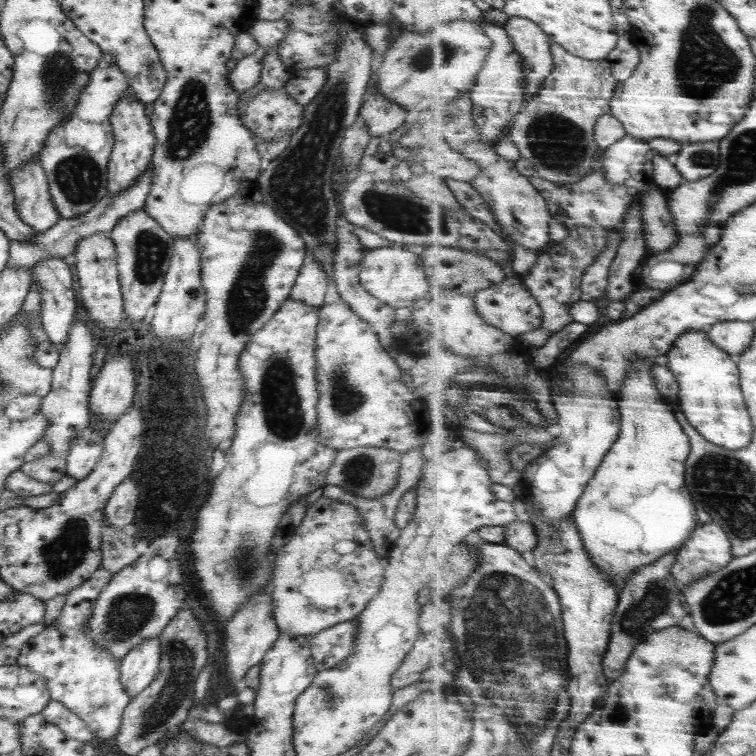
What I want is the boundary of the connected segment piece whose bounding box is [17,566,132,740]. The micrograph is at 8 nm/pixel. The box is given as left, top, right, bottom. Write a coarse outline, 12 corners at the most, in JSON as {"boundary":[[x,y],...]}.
{"boundary":[[100,566],[17,664],[96,740],[132,700],[121,659],[85,630],[113,573]]}

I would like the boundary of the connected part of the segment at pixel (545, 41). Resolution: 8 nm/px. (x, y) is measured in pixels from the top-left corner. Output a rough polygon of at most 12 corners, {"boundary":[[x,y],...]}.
{"boundary":[[525,17],[504,27],[528,60],[528,101],[556,66],[553,39]]}

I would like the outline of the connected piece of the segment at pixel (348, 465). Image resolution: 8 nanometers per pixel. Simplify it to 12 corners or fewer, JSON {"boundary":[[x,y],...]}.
{"boundary":[[339,450],[327,471],[334,484],[364,498],[397,485],[402,454]]}

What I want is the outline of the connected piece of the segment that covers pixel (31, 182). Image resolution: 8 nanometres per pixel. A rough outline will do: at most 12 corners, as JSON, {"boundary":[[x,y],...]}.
{"boundary":[[39,159],[6,171],[20,219],[36,233],[54,226]]}

